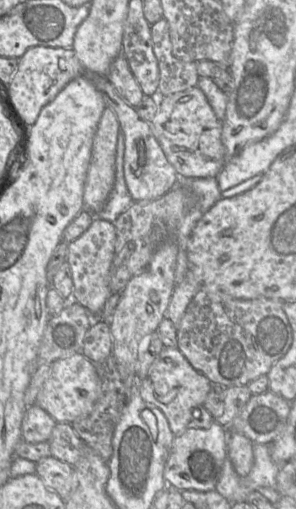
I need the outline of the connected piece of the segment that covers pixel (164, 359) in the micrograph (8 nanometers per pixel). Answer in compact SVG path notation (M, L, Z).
M164 347L150 366L147 376L140 381L139 391L145 402L153 404L165 415L172 433L179 436L189 427L193 409L203 405L212 386L209 379L195 370L178 348Z

